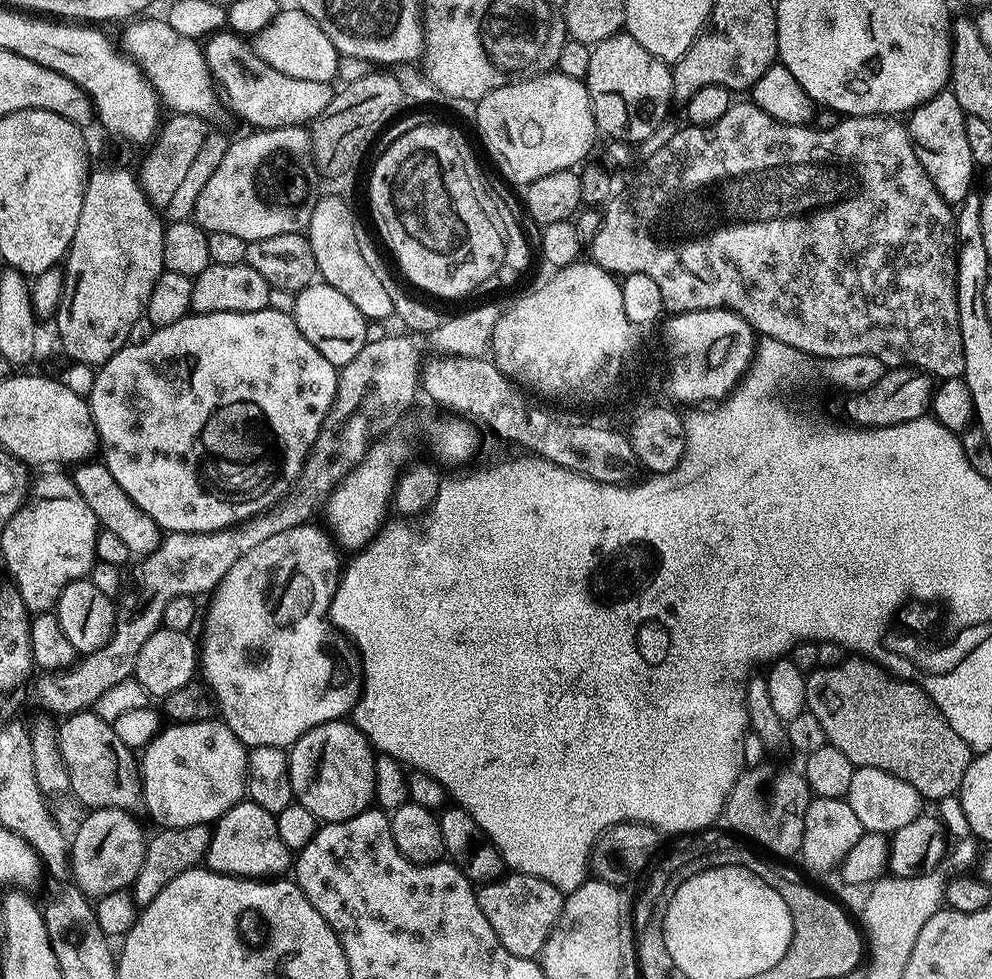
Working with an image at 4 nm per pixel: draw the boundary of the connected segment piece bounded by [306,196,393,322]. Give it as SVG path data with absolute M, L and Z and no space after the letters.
M324 196L312 206L312 217L306 225L306 235L310 242L310 250L314 250L314 262L319 279L323 283L334 286L334 290L346 294L354 306L364 315L365 320L375 322L393 315L388 284L380 281L376 268L368 264L368 256L360 246L360 238L356 230L356 216L350 205L340 196Z

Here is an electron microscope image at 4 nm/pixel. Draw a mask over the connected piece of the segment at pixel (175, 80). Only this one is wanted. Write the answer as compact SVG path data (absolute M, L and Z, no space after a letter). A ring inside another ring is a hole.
M133 19L124 32L123 51L128 60L139 68L144 79L152 85L165 109L173 108L173 113L185 116L212 118L220 100L212 89L214 75L208 68L203 47L197 41L178 34L178 30L174 30L167 19L144 19Z

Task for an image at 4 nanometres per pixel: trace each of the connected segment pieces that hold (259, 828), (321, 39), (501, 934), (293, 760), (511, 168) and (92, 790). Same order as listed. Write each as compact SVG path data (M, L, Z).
M247 798L235 804L215 821L210 846L204 855L204 864L212 872L241 878L280 878L293 867L294 852L282 842L278 834L276 817L270 810L262 810Z
M295 6L281 7L265 28L254 36L254 49L258 58L290 78L306 78L310 82L332 82L338 72L332 69L332 55L337 52L334 42L322 34L318 22L310 14Z
M513 871L491 884L481 884L475 889L478 910L486 914L490 930L498 934L498 942L518 958L531 960L539 957L549 933L552 932L564 909L565 893L542 878L527 876L525 872Z
M347 719L331 720L302 734L302 738L291 745L288 765L295 803L306 806L306 810L321 822L342 822L373 807L376 798L374 749L368 737Z
M549 70L543 74L532 74L527 78L504 84L498 90L481 98L475 108L476 128L480 131L480 140L484 143L489 158L496 163L497 170L510 183L520 184L519 186L526 186L545 174L554 174L563 168L575 169L583 165L589 159L587 158L588 151L591 150L596 136L598 137L587 83L584 80L566 78L566 74L555 70Z
M92 710L78 711L63 723L58 728L60 753L68 771L70 792L88 810L117 808L122 812L135 813L135 808L141 807L144 794L137 753L123 744L111 723L96 716Z

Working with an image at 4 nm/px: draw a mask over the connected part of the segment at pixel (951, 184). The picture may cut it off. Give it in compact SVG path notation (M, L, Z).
M945 90L932 100L913 108L906 120L914 154L918 154L922 170L926 170L934 190L950 206L963 204L964 199L973 191L974 165L970 158L970 146L966 143L965 115L962 106L958 106L958 98L951 90Z

